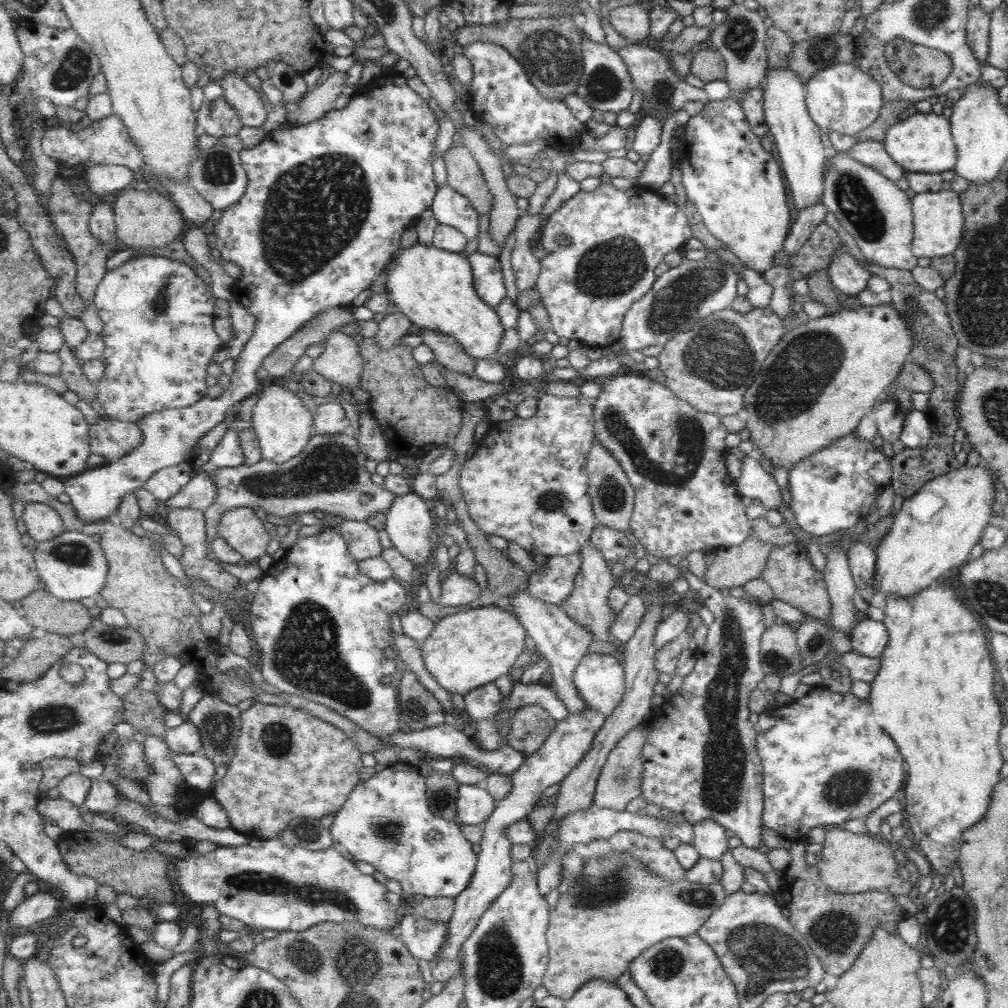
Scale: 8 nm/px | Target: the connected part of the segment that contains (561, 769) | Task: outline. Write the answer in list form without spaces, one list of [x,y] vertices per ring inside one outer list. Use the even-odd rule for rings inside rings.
[[[588,706],[583,712],[571,712],[558,722],[555,732],[546,740],[546,743],[534,754],[527,754],[526,760],[517,772],[512,775],[512,793],[497,802],[498,807],[485,823],[485,830],[480,843],[478,853],[478,867],[470,887],[461,895],[455,898],[455,914],[447,921],[450,926],[451,936],[447,938],[447,944],[443,946],[443,952],[439,961],[460,960],[461,948],[467,939],[476,931],[479,920],[485,915],[499,895],[507,891],[514,880],[514,861],[511,854],[514,844],[506,835],[507,827],[510,824],[518,823],[520,820],[527,820],[528,816],[537,808],[537,800],[543,796],[542,790],[547,790],[553,784],[562,783],[571,771],[585,759],[587,752],[594,746],[594,740],[598,732],[606,723],[607,716],[602,712]]]

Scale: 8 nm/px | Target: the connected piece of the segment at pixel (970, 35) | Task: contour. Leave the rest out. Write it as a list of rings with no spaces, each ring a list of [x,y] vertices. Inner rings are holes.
[[[971,6],[965,25],[965,40],[977,63],[986,62],[988,54],[989,12],[983,12],[978,6]]]

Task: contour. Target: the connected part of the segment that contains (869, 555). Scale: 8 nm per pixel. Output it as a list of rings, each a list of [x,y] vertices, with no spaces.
[[[857,541],[857,544],[853,544],[851,550],[848,551],[848,567],[856,586],[856,592],[867,604],[875,594],[872,589],[874,562],[875,551],[863,541]]]

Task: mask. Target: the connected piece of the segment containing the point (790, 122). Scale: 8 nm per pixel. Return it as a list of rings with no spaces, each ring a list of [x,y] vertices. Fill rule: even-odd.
[[[789,67],[766,70],[766,80],[761,84],[763,116],[768,133],[773,137],[774,155],[787,182],[789,196],[798,211],[820,201],[822,196],[822,166],[829,155],[827,148],[819,141],[820,130],[807,112],[804,96],[805,85]]]

